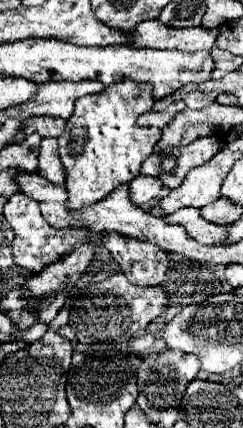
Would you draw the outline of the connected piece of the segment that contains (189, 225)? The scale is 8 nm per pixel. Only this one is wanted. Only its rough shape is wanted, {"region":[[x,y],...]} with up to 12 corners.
{"region":[[195,207],[165,215],[203,245],[225,241],[225,227],[205,221]]}

